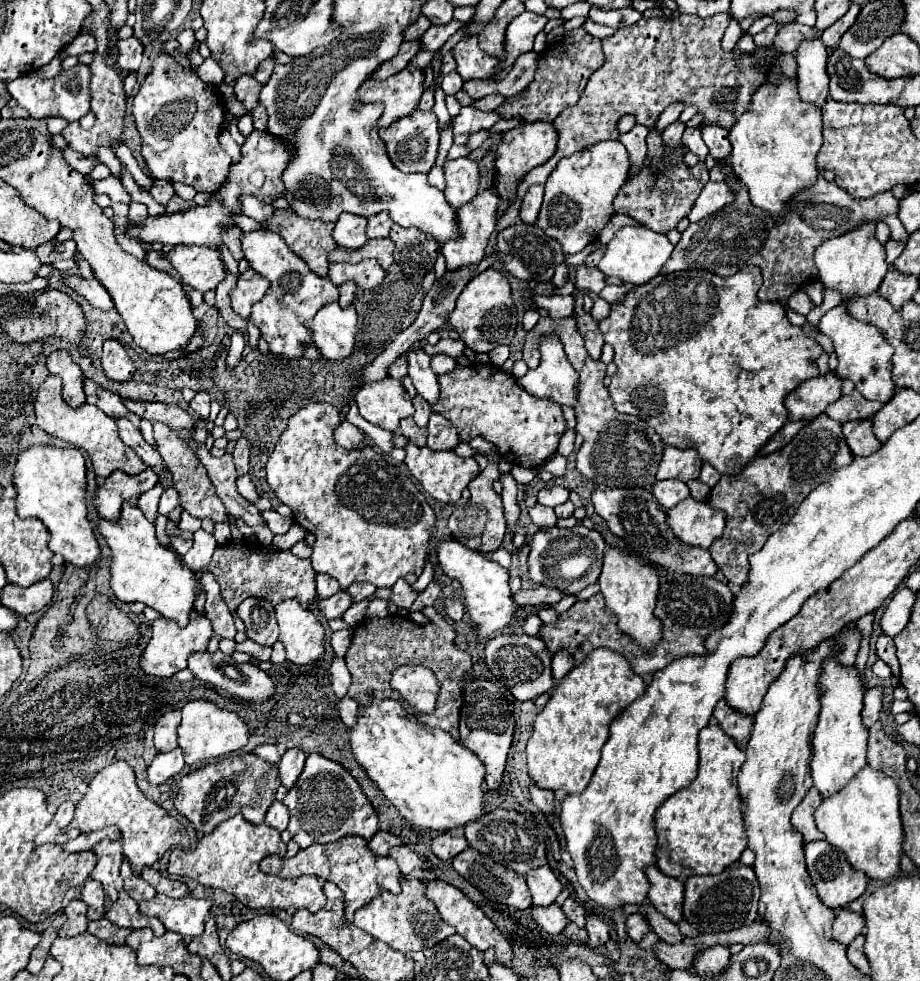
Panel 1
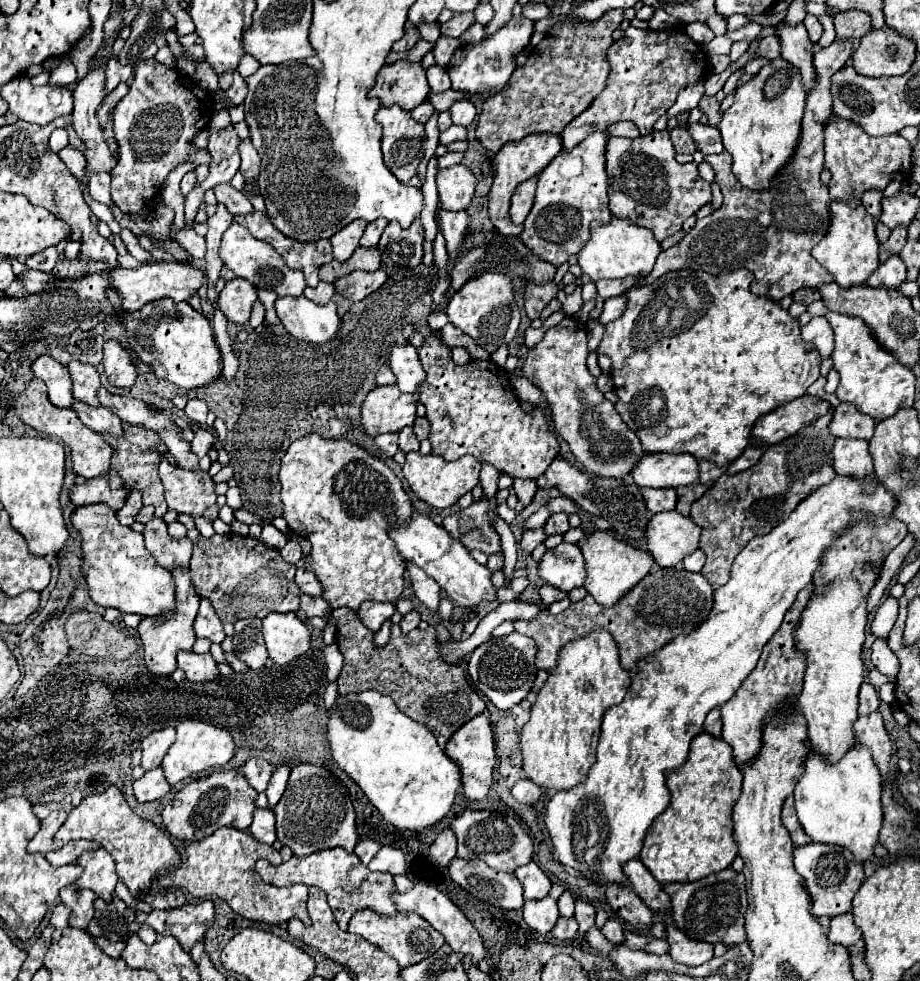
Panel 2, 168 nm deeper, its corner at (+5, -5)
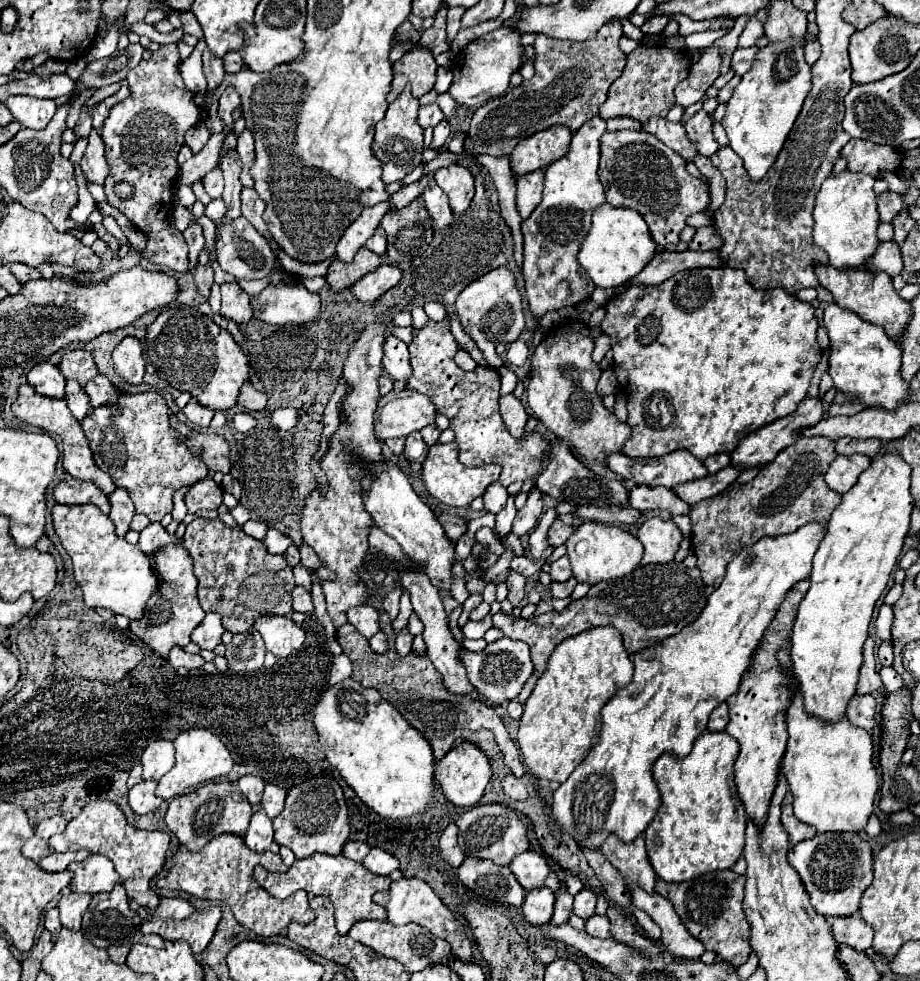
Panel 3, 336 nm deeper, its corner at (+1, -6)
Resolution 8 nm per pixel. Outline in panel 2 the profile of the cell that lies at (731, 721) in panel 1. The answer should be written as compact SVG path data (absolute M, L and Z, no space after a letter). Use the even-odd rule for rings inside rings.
M713 708L713 710L707 714L707 718L705 718L705 732L721 738L721 726L723 726L723 722L721 722L721 712L719 712L719 708Z

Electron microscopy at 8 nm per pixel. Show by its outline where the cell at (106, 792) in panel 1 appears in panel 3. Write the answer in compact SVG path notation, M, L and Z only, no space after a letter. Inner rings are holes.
M97 801L83 807L83 811L67 823L67 829L49 839L49 847L55 852L87 849L91 853L105 855L113 861L117 873L123 879L127 897L137 901L143 907L157 907L159 897L149 889L149 881L155 873L161 871L165 863L165 851L169 849L169 833L165 831L141 831L133 825L127 825L123 811L113 801Z

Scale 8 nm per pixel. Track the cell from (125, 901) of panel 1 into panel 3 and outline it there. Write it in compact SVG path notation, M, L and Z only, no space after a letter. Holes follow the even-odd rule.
M117 883L113 887L113 891L109 893L99 893L99 895L93 895L87 911L83 913L83 927L81 927L81 933L99 949L107 949L111 945L135 945L135 943L143 943L143 945L151 945L151 947L163 947L165 941L159 939L157 935L143 935L141 933L141 917L131 911L129 907L129 899L125 895L125 889L121 883Z

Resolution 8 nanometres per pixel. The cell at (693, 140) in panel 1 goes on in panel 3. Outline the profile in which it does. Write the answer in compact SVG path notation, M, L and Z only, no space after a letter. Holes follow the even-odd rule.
M651 117L647 123L643 123L643 131L655 135L667 147L675 149L685 161L693 161L693 157L697 155L697 149L687 139L687 133L681 123L671 123L661 117Z

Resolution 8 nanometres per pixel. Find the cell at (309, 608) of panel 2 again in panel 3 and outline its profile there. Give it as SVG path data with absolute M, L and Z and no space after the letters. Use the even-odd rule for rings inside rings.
M293 587L291 591L293 597L293 611L299 613L313 613L313 603L311 603L311 593L303 587Z

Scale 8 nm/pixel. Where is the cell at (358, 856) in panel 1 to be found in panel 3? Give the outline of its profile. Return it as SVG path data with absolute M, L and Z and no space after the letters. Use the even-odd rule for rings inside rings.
M315 853L307 859L299 859L293 863L293 867L289 867L287 873L269 873L263 867L255 867L253 873L255 881L273 897L277 899L285 899L289 895L293 895L295 891L303 889L309 893L309 897L313 895L325 895L331 899L331 903L335 905L335 919L337 919L337 929L339 935L345 935L353 923L363 921L363 919L385 919L387 911L381 905L375 905L371 901L371 897L377 891L385 891L389 889L391 879L389 877L381 877L381 875L373 875L369 869L363 869L361 863L355 863L343 855L331 857L331 855L323 855L323 853Z

